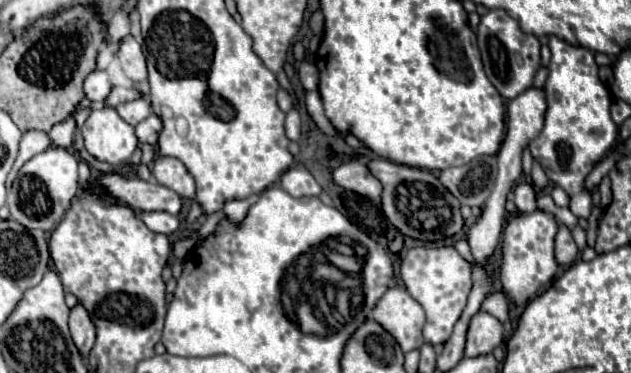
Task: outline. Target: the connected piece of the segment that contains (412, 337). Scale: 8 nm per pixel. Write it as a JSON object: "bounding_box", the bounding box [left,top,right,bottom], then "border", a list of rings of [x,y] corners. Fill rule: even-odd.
{"bounding_box":[373,288,425,352],"border":[[[389,288],[373,308],[373,318],[395,336],[403,352],[419,350],[423,346],[421,330],[425,326],[425,312],[405,288]]]}

